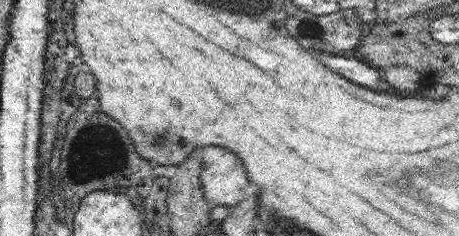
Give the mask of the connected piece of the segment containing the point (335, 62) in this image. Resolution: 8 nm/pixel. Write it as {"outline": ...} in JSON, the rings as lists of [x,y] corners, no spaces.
{"outline":[[[322,52],[321,54],[325,65],[334,72],[342,74],[344,78],[350,79],[360,86],[379,90],[379,83],[383,79],[383,74],[377,67],[367,65],[352,56],[334,55],[330,52]]]}

